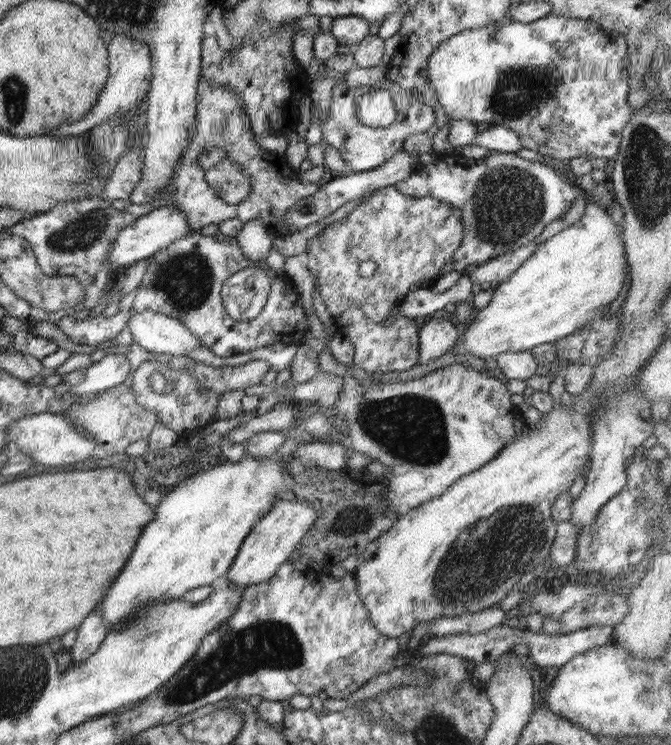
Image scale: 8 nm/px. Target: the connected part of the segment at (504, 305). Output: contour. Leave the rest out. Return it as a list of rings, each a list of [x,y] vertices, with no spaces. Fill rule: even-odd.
[[[587,192],[582,196],[581,206],[585,208],[585,213],[578,221],[570,227],[556,229],[555,235],[536,245],[537,249],[532,256],[529,256],[508,280],[495,287],[490,303],[484,309],[474,311],[471,322],[463,334],[459,335],[450,352],[484,359],[505,352],[528,351],[546,342],[556,342],[574,334],[576,329],[584,328],[591,318],[609,307],[611,302],[620,296],[630,269],[621,230],[610,217],[610,213],[601,208]]]

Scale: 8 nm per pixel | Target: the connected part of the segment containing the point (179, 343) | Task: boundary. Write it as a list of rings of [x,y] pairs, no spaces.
[[[133,312],[127,326],[142,348],[155,353],[188,357],[188,353],[200,348],[201,340],[193,335],[182,322],[158,312]]]

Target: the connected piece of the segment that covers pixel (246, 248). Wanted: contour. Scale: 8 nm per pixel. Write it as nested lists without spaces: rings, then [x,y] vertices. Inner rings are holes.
[[[254,217],[245,222],[237,233],[235,239],[238,241],[243,255],[252,260],[265,260],[273,247],[272,239],[275,232],[268,229],[260,217]]]

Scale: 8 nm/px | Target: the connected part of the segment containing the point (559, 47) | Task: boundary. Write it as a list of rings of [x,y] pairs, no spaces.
[[[549,15],[529,24],[515,21],[511,21],[510,24],[496,22],[493,26],[486,25],[486,27],[460,32],[460,34],[441,42],[434,50],[428,60],[427,75],[449,120],[466,120],[478,126],[481,124],[508,126],[510,130],[514,130],[518,136],[521,136],[520,140],[522,140],[523,148],[559,159],[571,159],[585,156],[585,154],[592,154],[596,158],[613,159],[620,152],[622,132],[636,112],[628,102],[630,90],[628,43],[624,40],[624,36],[605,31],[596,22],[590,20],[568,19],[558,15]]]

